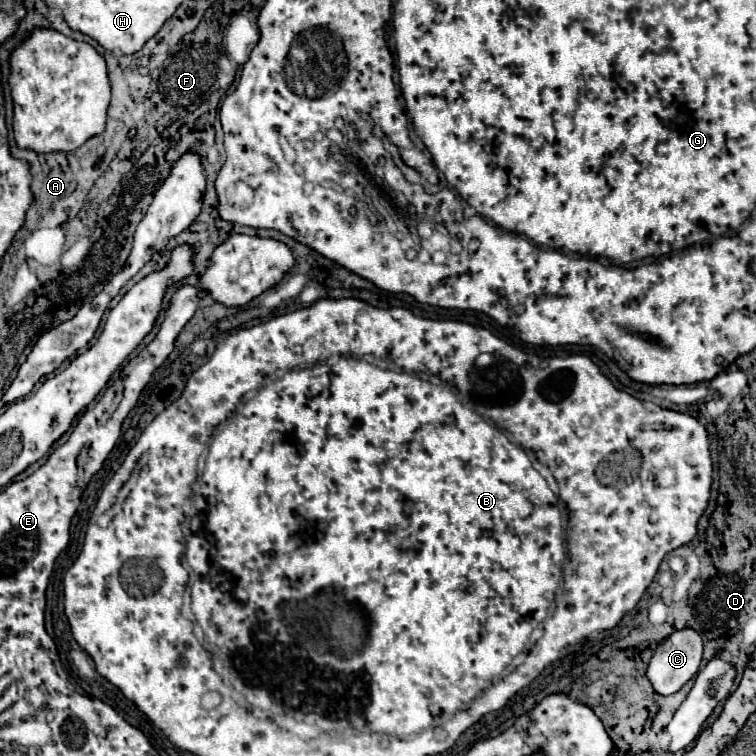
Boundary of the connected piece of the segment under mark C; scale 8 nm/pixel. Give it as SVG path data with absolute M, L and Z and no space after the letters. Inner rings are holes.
M684 628L668 636L650 658L646 678L660 696L676 694L702 662L702 638L698 632Z

